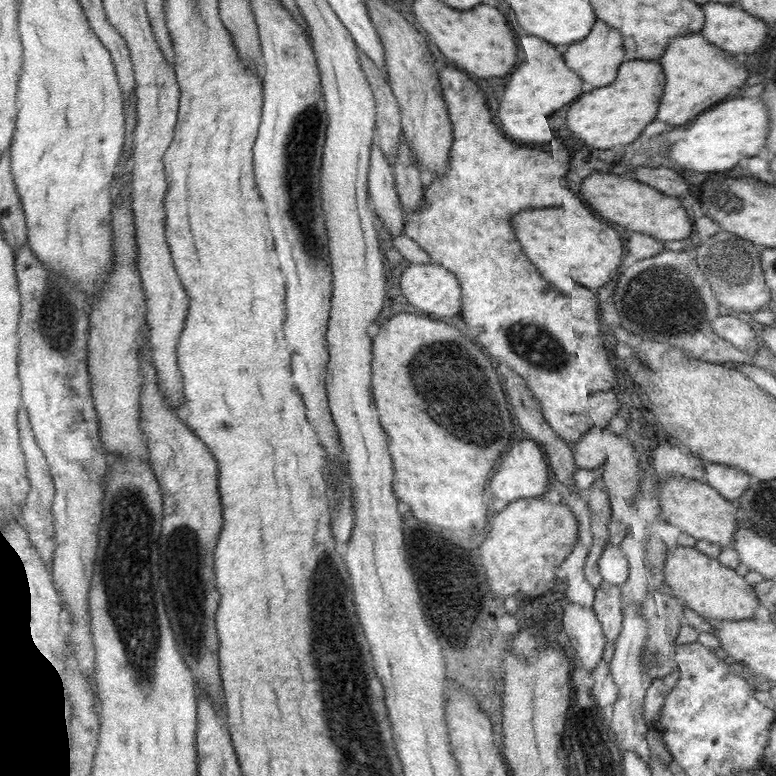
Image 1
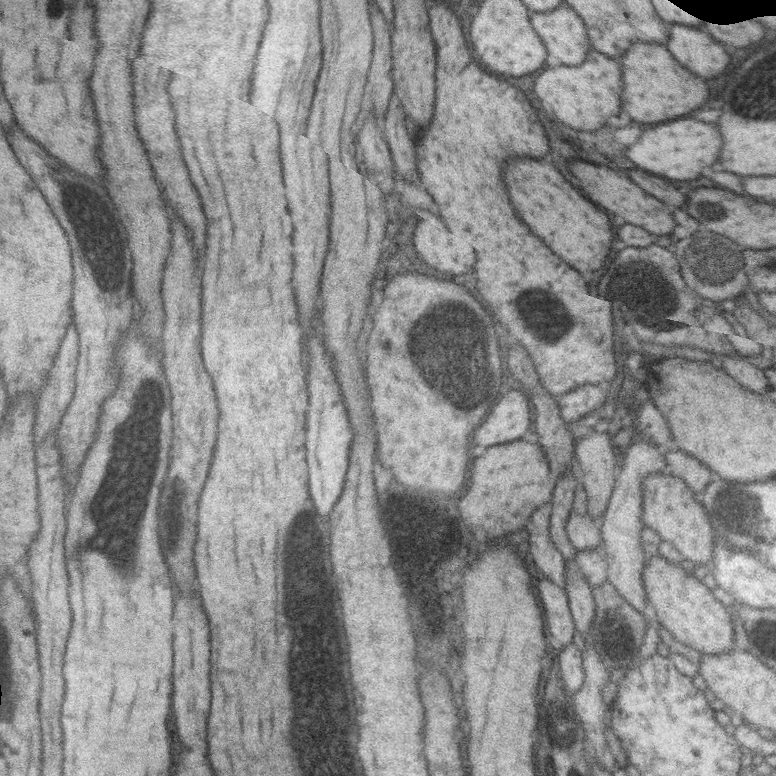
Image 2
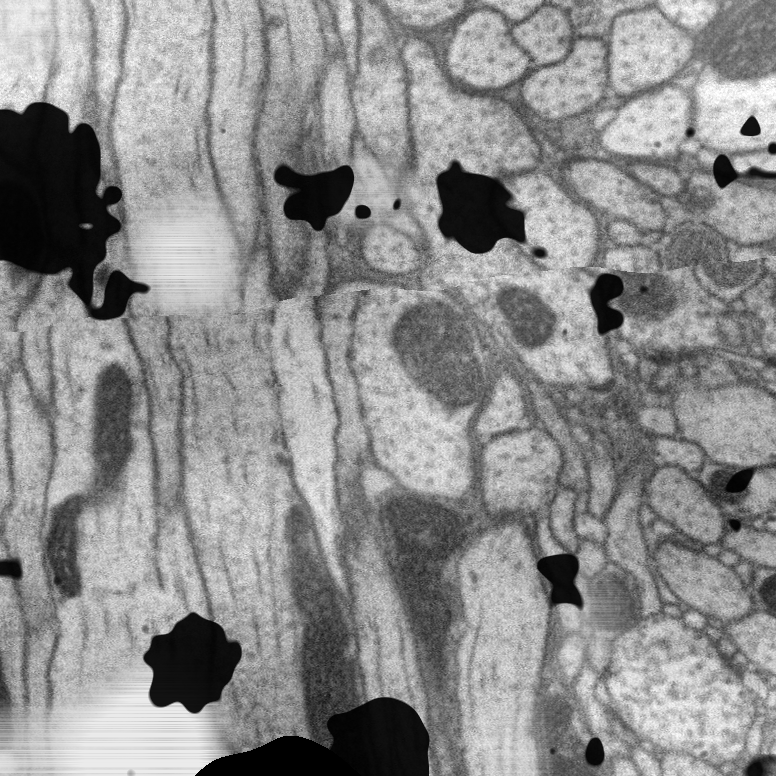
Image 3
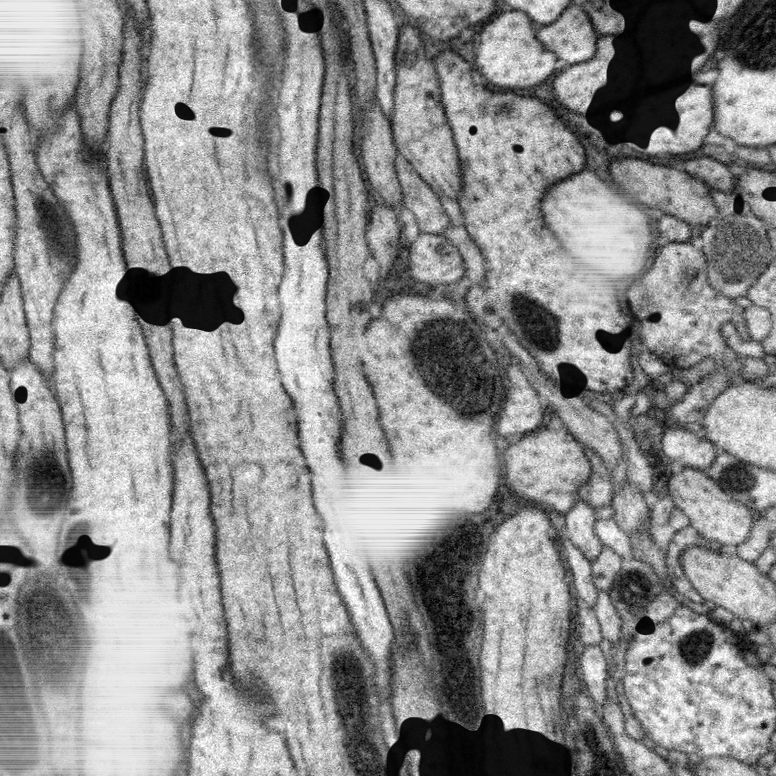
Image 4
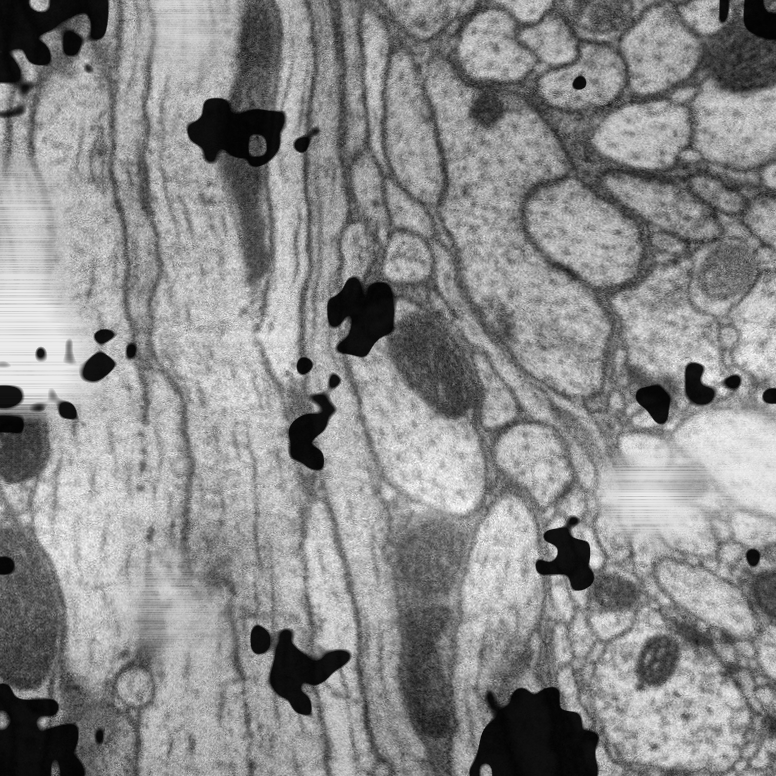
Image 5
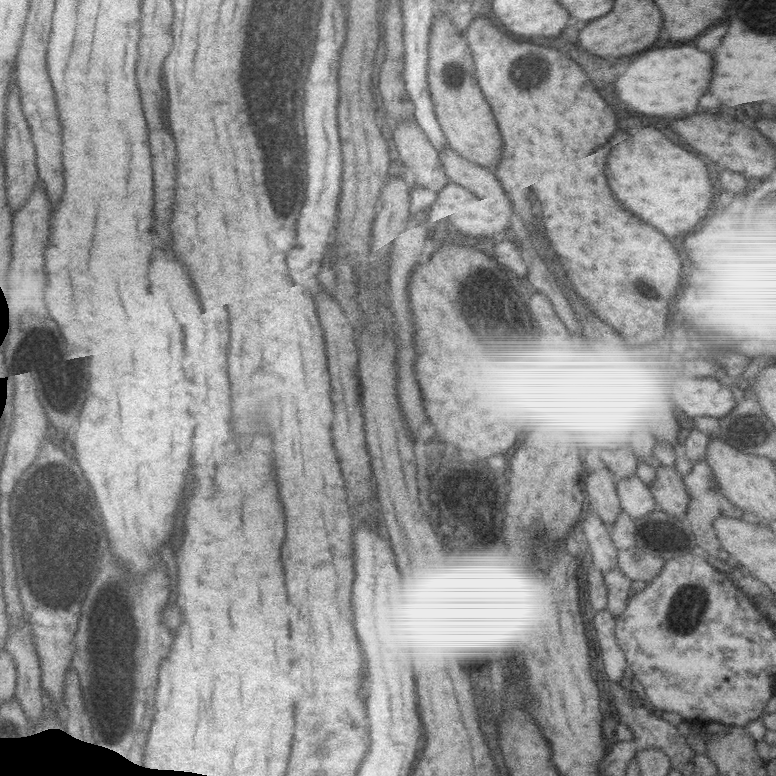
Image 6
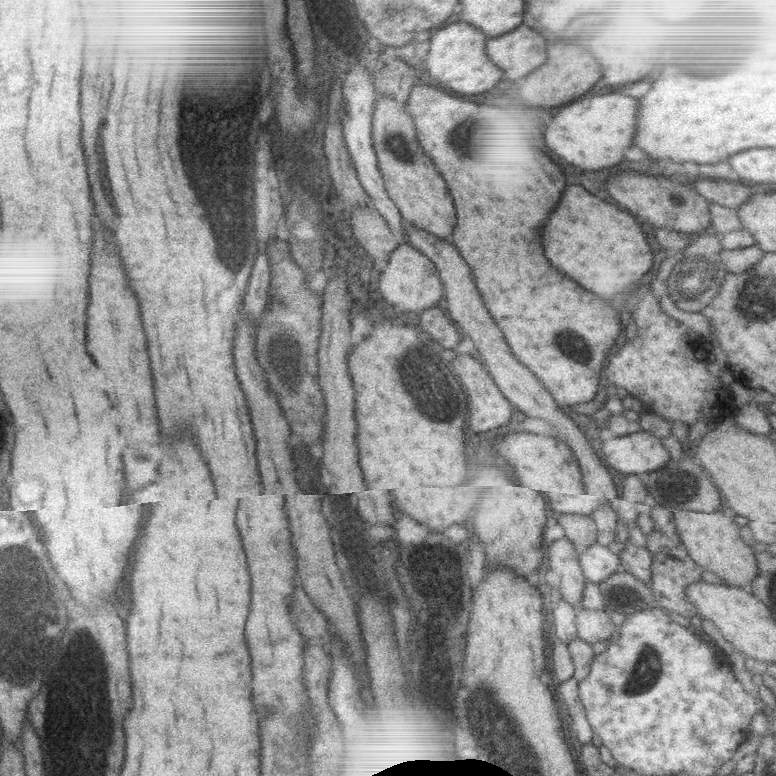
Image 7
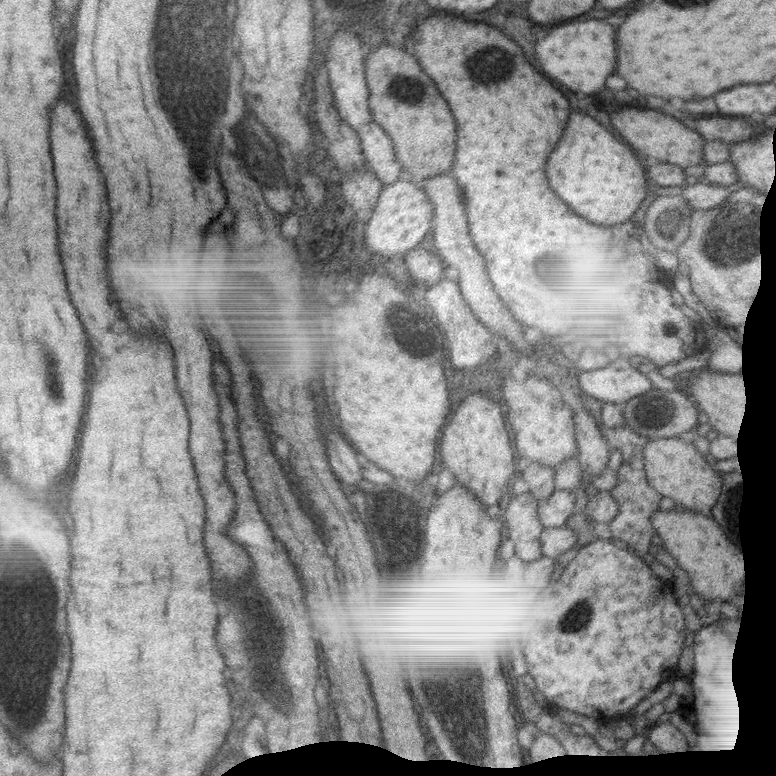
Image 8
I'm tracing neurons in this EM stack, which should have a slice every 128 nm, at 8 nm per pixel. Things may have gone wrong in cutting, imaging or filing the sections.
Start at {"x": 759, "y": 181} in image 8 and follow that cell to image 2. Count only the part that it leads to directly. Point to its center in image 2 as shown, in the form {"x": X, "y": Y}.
{"x": 755, "y": 225}

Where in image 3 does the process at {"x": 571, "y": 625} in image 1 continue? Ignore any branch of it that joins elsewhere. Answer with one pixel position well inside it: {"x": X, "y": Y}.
{"x": 568, "y": 615}

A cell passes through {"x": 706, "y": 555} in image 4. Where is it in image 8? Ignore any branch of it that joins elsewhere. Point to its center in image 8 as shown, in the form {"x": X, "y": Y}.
{"x": 717, "y": 571}

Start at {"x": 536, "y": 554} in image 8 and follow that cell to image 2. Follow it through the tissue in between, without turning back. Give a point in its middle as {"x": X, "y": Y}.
{"x": 563, "y": 494}

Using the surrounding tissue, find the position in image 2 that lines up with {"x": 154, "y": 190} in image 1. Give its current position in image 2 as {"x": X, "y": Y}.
{"x": 153, "y": 119}

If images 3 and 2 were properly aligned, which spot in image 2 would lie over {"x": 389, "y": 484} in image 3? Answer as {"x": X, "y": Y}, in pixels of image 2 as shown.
{"x": 396, "y": 492}

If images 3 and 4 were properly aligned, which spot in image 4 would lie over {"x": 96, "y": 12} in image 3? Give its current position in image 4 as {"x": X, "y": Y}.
{"x": 127, "y": 27}

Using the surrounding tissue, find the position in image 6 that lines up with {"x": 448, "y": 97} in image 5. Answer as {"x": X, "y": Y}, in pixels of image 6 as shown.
{"x": 490, "y": 47}

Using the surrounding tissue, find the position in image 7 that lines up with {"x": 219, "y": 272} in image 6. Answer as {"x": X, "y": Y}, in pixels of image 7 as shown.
{"x": 168, "y": 339}

